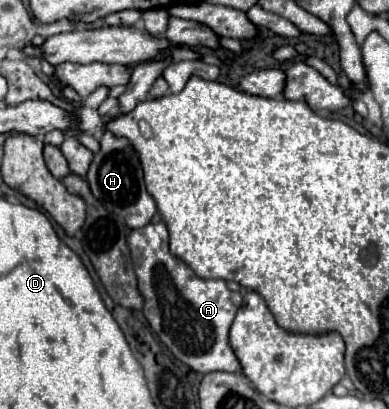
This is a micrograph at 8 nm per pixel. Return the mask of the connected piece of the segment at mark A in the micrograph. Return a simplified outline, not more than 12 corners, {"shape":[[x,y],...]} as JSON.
{"shape":[[165,223],[129,233],[143,315],[199,373],[241,371],[243,299],[169,253]]}

